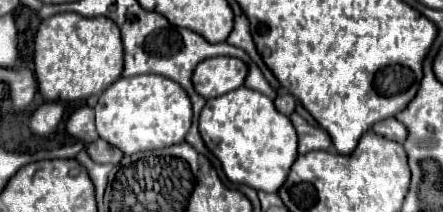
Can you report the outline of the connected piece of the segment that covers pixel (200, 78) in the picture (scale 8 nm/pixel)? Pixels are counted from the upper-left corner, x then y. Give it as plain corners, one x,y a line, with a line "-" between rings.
211,57
197,65
193,83
199,95
205,99
221,97
233,89
239,89
247,79
247,65
237,57

